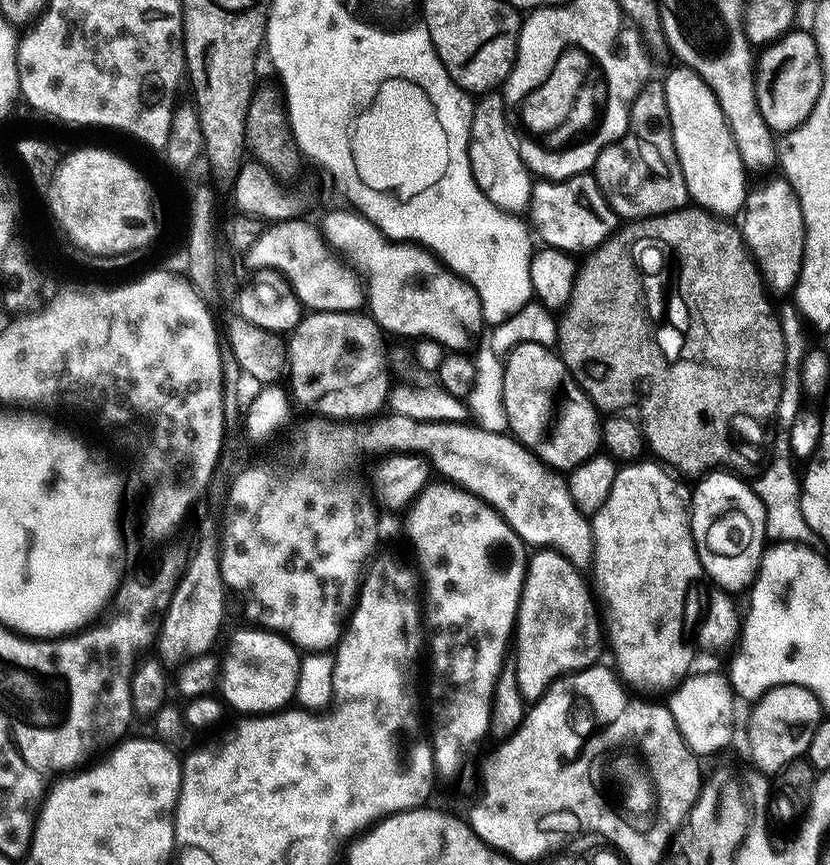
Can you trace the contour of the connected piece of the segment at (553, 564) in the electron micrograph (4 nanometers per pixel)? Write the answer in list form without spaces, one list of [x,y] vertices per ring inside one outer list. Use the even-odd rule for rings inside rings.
[[[541,548],[539,550],[533,551],[528,557],[528,570],[524,574],[524,589],[522,590],[522,594],[520,595],[520,609],[516,612],[516,623],[514,625],[514,652],[516,648],[516,657],[514,657],[514,663],[516,666],[516,673],[518,674],[518,686],[519,689],[522,690],[522,698],[525,700],[525,702],[535,702],[537,700],[542,699],[542,697],[544,697],[544,692],[548,689],[548,687],[550,687],[553,684],[553,682],[555,682],[555,680],[559,680],[561,676],[568,676],[571,672],[581,672],[583,668],[593,667],[593,665],[595,665],[597,661],[599,661],[596,659],[599,658],[600,651],[602,651],[603,648],[605,651],[606,636],[605,633],[602,631],[602,620],[601,617],[600,620],[598,617],[596,617],[596,604],[594,601],[592,601],[592,594],[594,598],[594,592],[593,589],[592,592],[590,589],[588,589],[588,584],[586,581],[584,581],[584,576],[585,573],[581,571],[581,569],[575,568],[575,566],[573,566],[573,564],[570,561],[568,561],[568,559],[566,559],[560,552],[557,552],[554,548]]]

